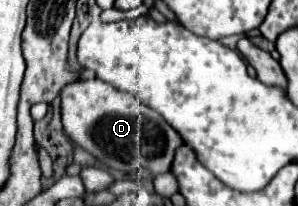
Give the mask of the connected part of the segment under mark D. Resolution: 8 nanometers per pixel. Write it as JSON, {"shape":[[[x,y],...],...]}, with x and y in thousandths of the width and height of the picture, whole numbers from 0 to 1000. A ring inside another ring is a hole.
{"shape":[[[329,379],[221,408],[201,437],[201,544],[215,641],[262,709],[342,796],[430,845],[463,816],[497,816],[517,845],[570,825],[584,738],[611,699],[604,650],[523,534]]]}

